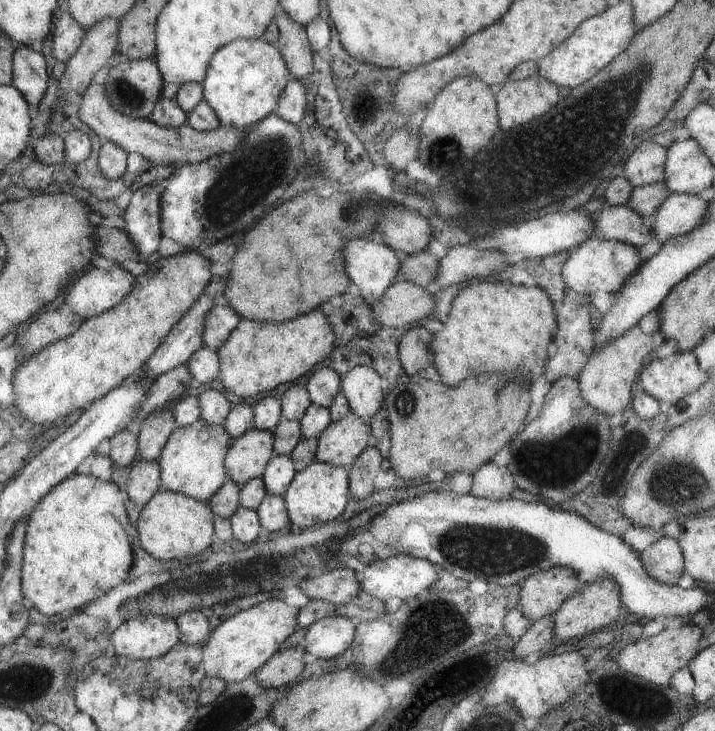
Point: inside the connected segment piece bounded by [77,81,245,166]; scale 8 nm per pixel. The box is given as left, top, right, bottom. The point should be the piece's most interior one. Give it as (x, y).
(160, 145)

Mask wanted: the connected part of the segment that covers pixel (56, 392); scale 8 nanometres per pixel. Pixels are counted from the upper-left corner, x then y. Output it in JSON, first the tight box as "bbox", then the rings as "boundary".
{"bbox":[11,250,212,424],"boundary":[[[190,250],[189,254],[183,252],[169,258],[159,258],[155,264],[147,265],[145,272],[135,276],[129,294],[124,296],[121,302],[97,316],[85,319],[73,334],[33,352],[21,366],[17,366],[11,377],[15,410],[33,424],[50,424],[84,404],[91,404],[103,398],[145,364],[145,360],[163,342],[173,325],[197,302],[212,276],[209,266],[207,258],[203,258],[195,250]]]}

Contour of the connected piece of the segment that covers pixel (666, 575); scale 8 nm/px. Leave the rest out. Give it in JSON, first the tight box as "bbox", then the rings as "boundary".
{"bbox":[639,536,683,585],"boundary":[[[661,536],[639,553],[645,574],[657,582],[675,585],[683,573],[682,552],[676,539]]]}

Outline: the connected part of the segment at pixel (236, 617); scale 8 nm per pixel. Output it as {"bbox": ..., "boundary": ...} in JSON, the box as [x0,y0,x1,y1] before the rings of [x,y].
{"bbox":[197,597,297,704],"boundary":[[[281,597],[268,598],[236,612],[210,632],[204,640],[205,646],[201,654],[201,670],[205,670],[205,674],[200,679],[197,704],[213,702],[225,690],[226,683],[243,680],[265,664],[281,648],[281,642],[297,628],[297,612],[297,606],[288,606]]]}

